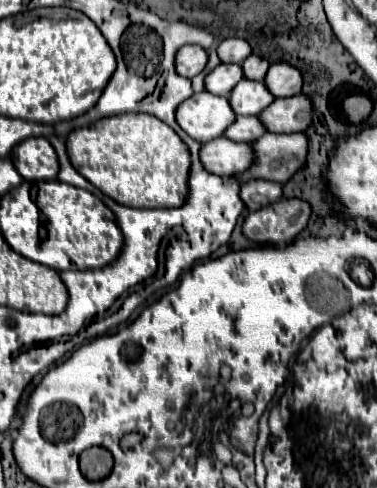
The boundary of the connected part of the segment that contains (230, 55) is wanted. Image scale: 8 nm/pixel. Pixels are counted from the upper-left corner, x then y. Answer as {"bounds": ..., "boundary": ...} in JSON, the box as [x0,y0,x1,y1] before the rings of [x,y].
{"bounds":[217,37,253,63],"boundary":[[[233,37],[233,39],[223,39],[217,47],[217,53],[221,63],[243,63],[243,59],[247,59],[253,53],[253,49],[245,39]]]}

